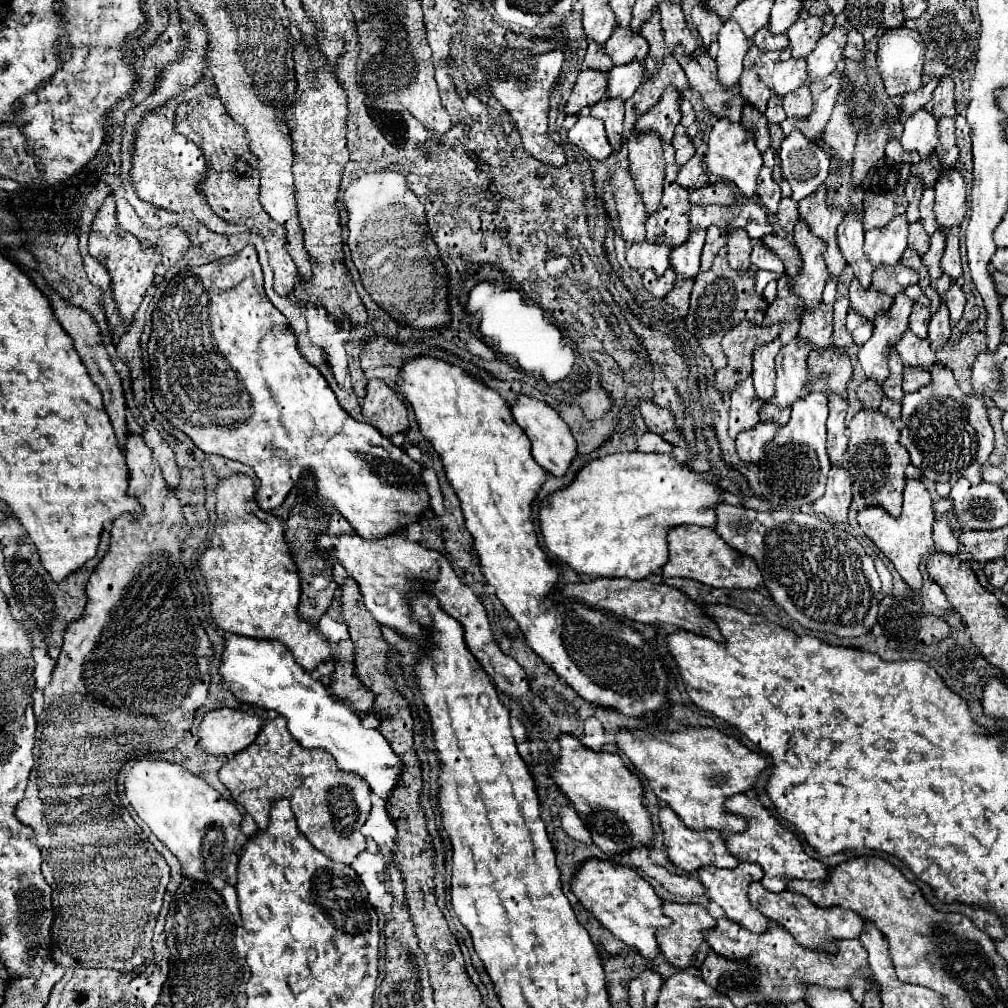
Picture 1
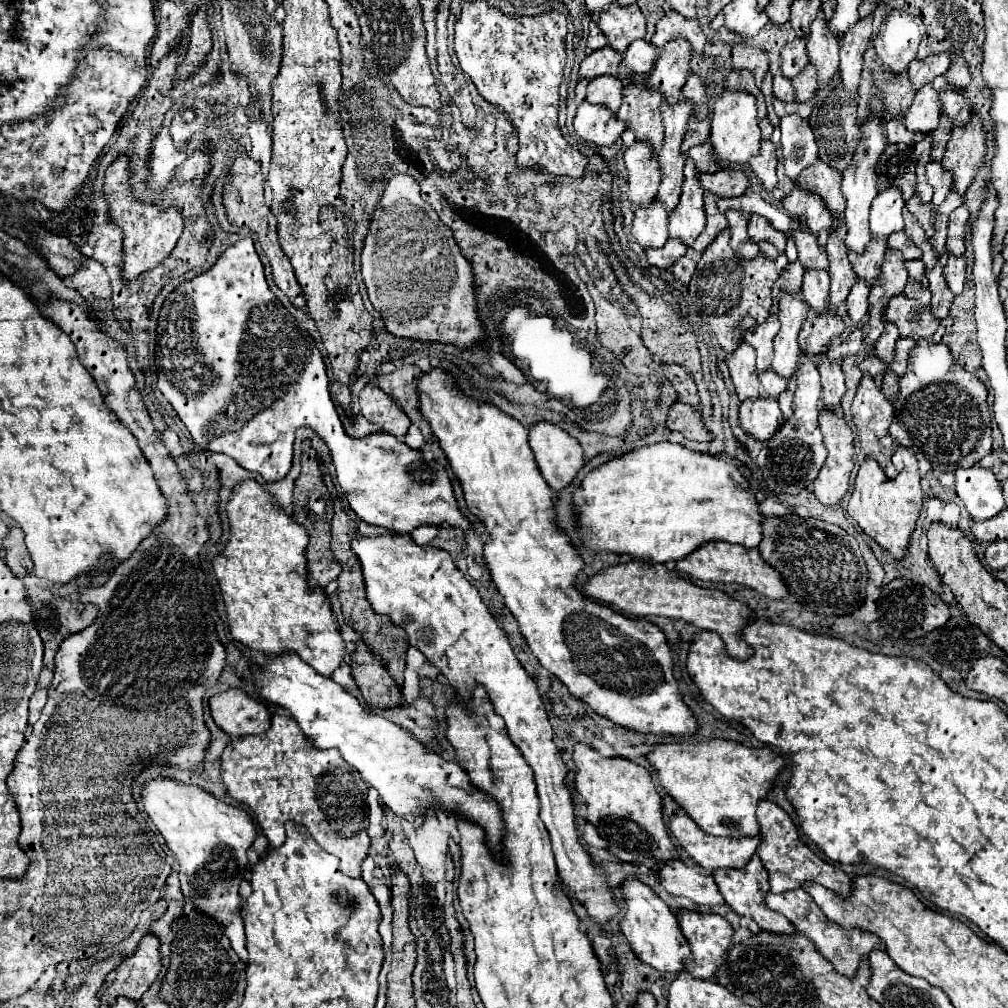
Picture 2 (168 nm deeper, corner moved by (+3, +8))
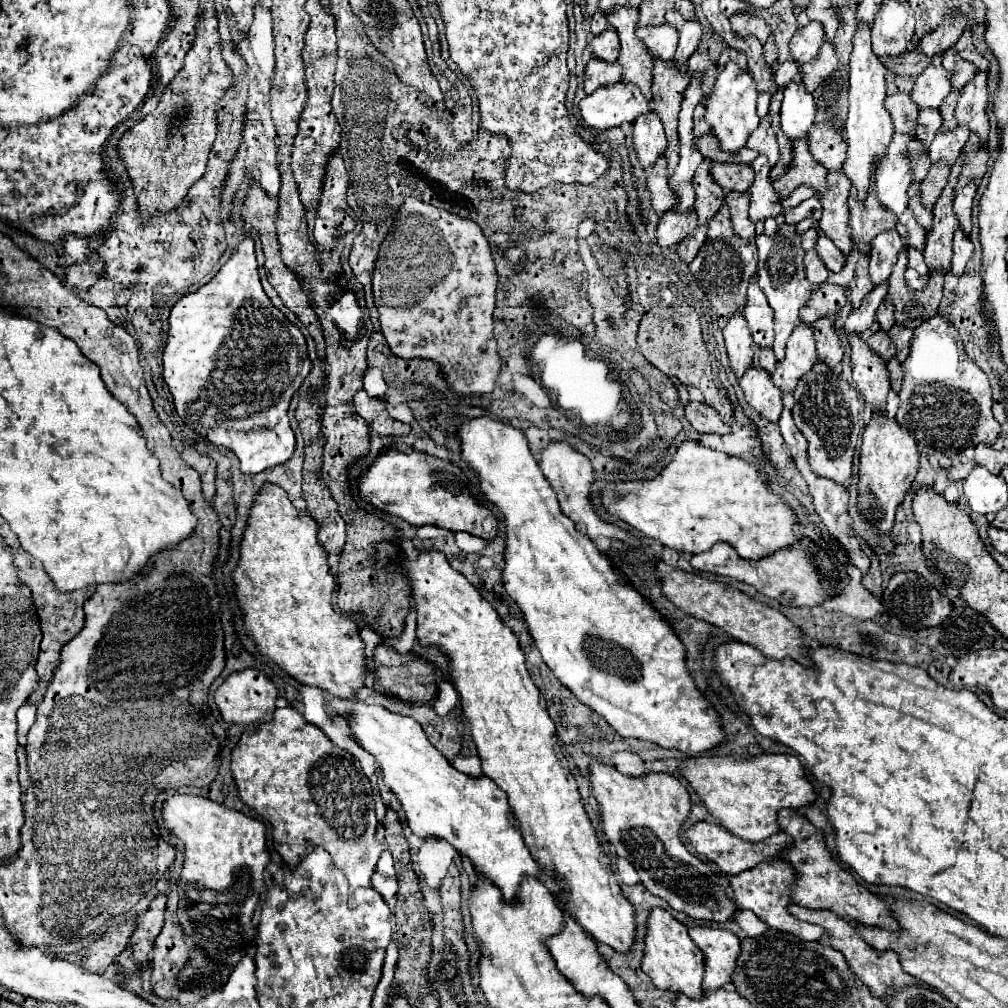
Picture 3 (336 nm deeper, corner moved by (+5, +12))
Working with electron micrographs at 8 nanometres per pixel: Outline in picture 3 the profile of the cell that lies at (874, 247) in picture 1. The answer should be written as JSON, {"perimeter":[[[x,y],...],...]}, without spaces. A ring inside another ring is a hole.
{"perimeter":[[[894,133],[888,145],[884,161],[876,171],[876,193],[878,201],[894,215],[904,213],[908,207],[908,187],[914,181],[910,169],[908,143],[914,141],[914,133]]]}

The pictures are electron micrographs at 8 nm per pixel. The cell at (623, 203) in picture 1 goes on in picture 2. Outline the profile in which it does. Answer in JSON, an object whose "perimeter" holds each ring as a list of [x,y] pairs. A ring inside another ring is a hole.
{"perimeter":[[[636,141],[624,151],[624,165],[628,171],[626,199],[632,203],[632,209],[650,205],[658,193],[660,183],[658,159],[650,153],[646,143]]]}

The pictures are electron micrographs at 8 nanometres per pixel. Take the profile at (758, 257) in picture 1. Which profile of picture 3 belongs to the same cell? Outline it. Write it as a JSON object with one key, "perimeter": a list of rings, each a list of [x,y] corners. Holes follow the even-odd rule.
{"perimeter":[[[758,155],[752,161],[752,167],[756,171],[756,179],[750,187],[750,217],[752,221],[776,217],[780,213],[780,203],[776,203],[778,195],[772,187],[768,159],[764,155]]]}

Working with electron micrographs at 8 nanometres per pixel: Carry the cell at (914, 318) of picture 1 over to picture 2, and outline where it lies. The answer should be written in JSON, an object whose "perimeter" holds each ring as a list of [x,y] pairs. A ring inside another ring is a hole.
{"perimeter":[[[908,279],[908,285],[904,289],[904,295],[910,297],[910,299],[916,299],[916,301],[922,301],[924,305],[930,305],[930,291],[924,289],[920,283]]]}

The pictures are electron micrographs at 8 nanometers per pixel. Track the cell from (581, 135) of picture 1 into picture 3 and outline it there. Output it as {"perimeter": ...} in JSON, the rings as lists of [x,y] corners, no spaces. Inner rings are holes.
{"perimeter":[[[624,81],[598,87],[592,95],[586,95],[580,101],[582,119],[600,131],[620,127],[624,121],[634,121],[648,111],[648,99],[636,89],[636,85],[624,85]]]}

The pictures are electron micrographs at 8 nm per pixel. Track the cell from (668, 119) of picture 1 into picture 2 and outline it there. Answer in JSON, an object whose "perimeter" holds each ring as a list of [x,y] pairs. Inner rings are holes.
{"perimeter":[[[674,39],[664,47],[664,53],[654,65],[654,71],[650,73],[646,85],[648,89],[654,89],[662,93],[662,97],[668,103],[680,101],[682,85],[688,79],[690,71],[690,45],[684,39]]]}

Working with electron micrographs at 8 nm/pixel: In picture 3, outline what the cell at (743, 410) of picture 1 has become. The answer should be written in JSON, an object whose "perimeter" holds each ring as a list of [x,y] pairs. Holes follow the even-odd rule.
{"perimeter":[[[736,309],[736,313],[730,317],[728,325],[724,327],[724,339],[726,339],[726,351],[730,359],[730,367],[734,369],[736,377],[742,377],[748,365],[752,365],[754,351],[758,345],[752,339],[752,333],[748,329],[744,309]]]}

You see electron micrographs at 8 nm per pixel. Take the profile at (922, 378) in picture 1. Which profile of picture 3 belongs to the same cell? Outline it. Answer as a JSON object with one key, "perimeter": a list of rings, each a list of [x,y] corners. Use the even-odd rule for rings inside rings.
{"perimeter":[[[894,325],[894,327],[888,331],[888,335],[890,335],[890,339],[894,341],[894,345],[896,345],[896,349],[898,349],[898,353],[896,353],[898,361],[900,361],[900,363],[904,363],[904,359],[908,357],[908,351],[910,351],[912,331],[910,331],[908,327],[902,327],[902,325]]]}

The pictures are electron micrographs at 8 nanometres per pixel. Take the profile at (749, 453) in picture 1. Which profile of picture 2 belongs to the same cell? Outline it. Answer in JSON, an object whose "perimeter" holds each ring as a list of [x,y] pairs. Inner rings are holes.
{"perimeter":[[[756,399],[740,403],[740,427],[756,441],[768,441],[784,421],[776,399]]]}

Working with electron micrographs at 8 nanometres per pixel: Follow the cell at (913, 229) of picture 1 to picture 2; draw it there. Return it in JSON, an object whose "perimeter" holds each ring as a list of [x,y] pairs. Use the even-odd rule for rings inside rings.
{"perimeter":[[[916,195],[906,203],[906,209],[918,219],[926,237],[932,237],[934,235],[934,209],[930,205],[920,203],[920,199]]]}

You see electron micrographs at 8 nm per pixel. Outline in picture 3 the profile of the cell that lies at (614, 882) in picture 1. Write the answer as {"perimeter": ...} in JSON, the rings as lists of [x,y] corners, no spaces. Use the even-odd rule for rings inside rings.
{"perimeter":[[[656,907],[652,909],[648,917],[648,935],[644,939],[644,959],[642,959],[642,971],[652,979],[652,983],[658,989],[672,991],[672,993],[684,993],[690,999],[698,999],[704,979],[704,955],[696,947],[696,943],[690,939],[688,929],[678,923],[668,911]]]}

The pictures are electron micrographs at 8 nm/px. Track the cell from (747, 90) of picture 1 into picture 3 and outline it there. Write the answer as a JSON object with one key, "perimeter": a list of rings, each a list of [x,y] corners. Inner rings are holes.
{"perimeter":[[[734,13],[730,15],[730,23],[738,35],[754,35],[760,43],[764,43],[770,35],[768,23],[762,17],[756,17],[750,13]]]}

